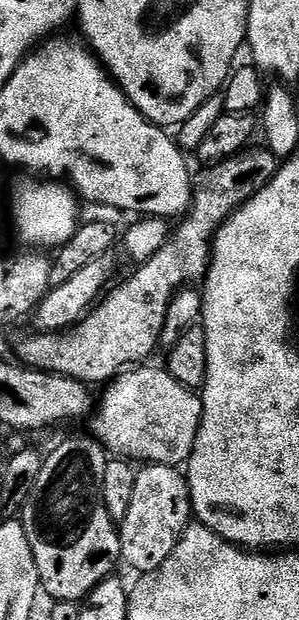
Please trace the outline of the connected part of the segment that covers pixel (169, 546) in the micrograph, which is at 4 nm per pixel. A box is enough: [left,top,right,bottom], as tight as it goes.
[117,465,192,576]

